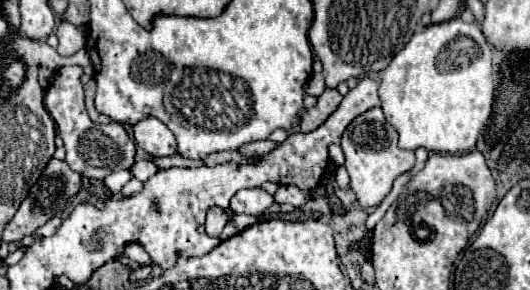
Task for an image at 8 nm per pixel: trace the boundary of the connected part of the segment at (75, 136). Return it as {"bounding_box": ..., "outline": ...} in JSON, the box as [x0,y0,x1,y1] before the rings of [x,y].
{"bounding_box":[45,67,135,179],"outline":[[[61,67],[55,71],[49,89],[45,91],[45,109],[57,123],[57,133],[65,143],[67,165],[83,177],[103,179],[105,175],[121,169],[129,169],[135,161],[135,143],[129,133],[119,123],[97,125],[87,117],[83,103],[83,87],[81,87],[81,67]]]}

